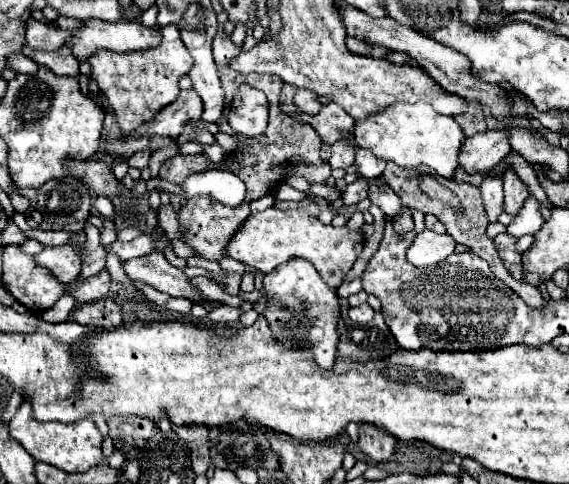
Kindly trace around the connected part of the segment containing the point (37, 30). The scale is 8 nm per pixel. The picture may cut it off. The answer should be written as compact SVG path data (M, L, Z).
M30 17L26 22L25 44L33 50L57 50L69 38L67 30L53 28Z

